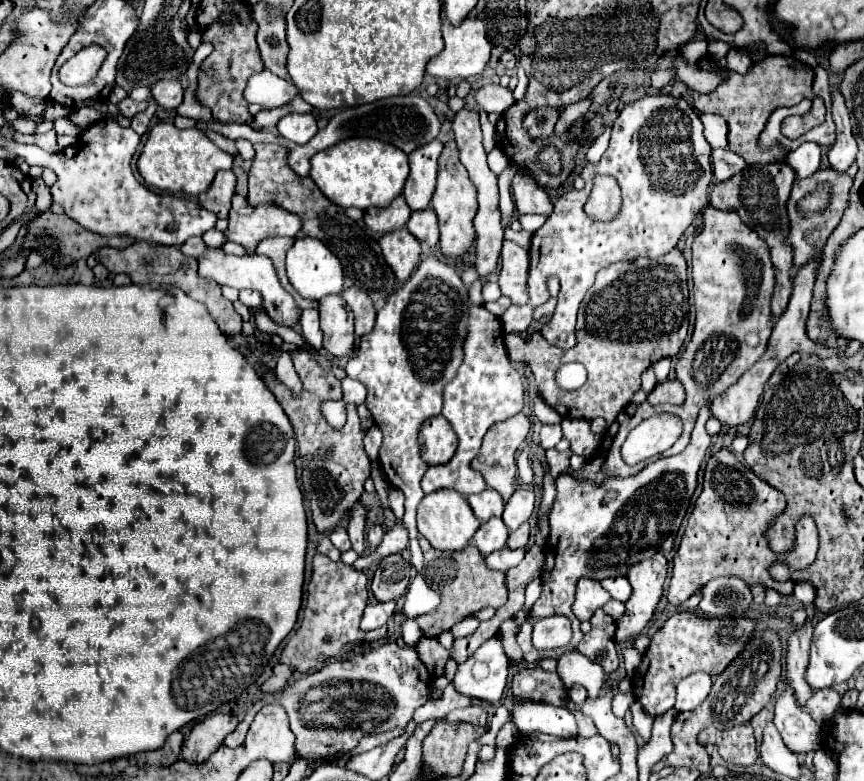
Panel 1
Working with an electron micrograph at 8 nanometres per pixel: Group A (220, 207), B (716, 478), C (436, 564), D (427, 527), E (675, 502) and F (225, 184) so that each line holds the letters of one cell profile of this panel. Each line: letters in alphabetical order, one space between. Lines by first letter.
A F
B
C
D
E

